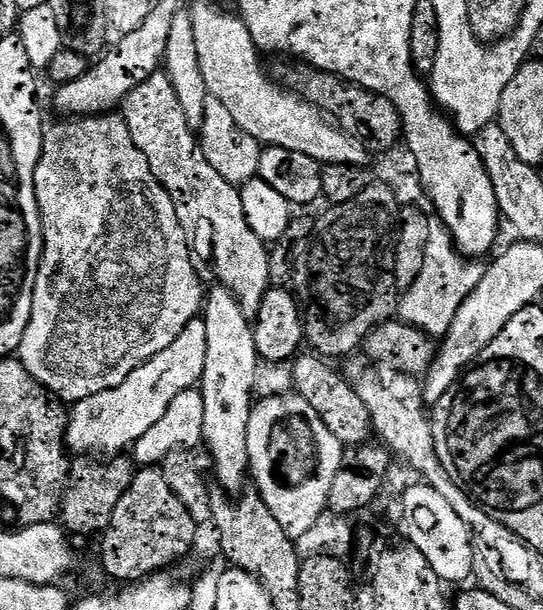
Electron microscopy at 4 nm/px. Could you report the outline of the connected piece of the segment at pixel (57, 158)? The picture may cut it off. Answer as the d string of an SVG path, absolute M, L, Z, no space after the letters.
M123 115L81 116L79 118L60 118L57 120L57 124L49 123L47 127L45 127L42 154L38 158L38 166L34 170L34 190L36 191L38 206L40 207L40 217L42 218L44 249L42 250L42 258L40 259L38 278L34 286L34 302L32 303L30 322L26 328L26 334L20 343L18 358L23 362L27 372L29 372L45 390L51 392L53 396L57 396L59 400L75 402L90 398L94 394L102 394L102 390L110 390L114 386L122 386L122 382L126 382L126 378L130 378L130 374L135 368L142 366L150 358L154 358L154 354L166 350L166 346L170 346L170 342L174 342L174 338L178 338L178 334L182 334L182 330L186 330L188 323L201 315L202 309L206 303L206 288L200 285L203 284L202 278L196 273L194 266L190 262L190 250L186 242L186 234L182 230L182 222L178 222L178 214L174 210L174 202L170 198L170 194L167 190L158 182L158 178L154 178L154 170L150 170L150 162L146 162L146 154L142 154L142 150L138 150L138 146L134 146L134 138L130 138L130 130L126 126Z

